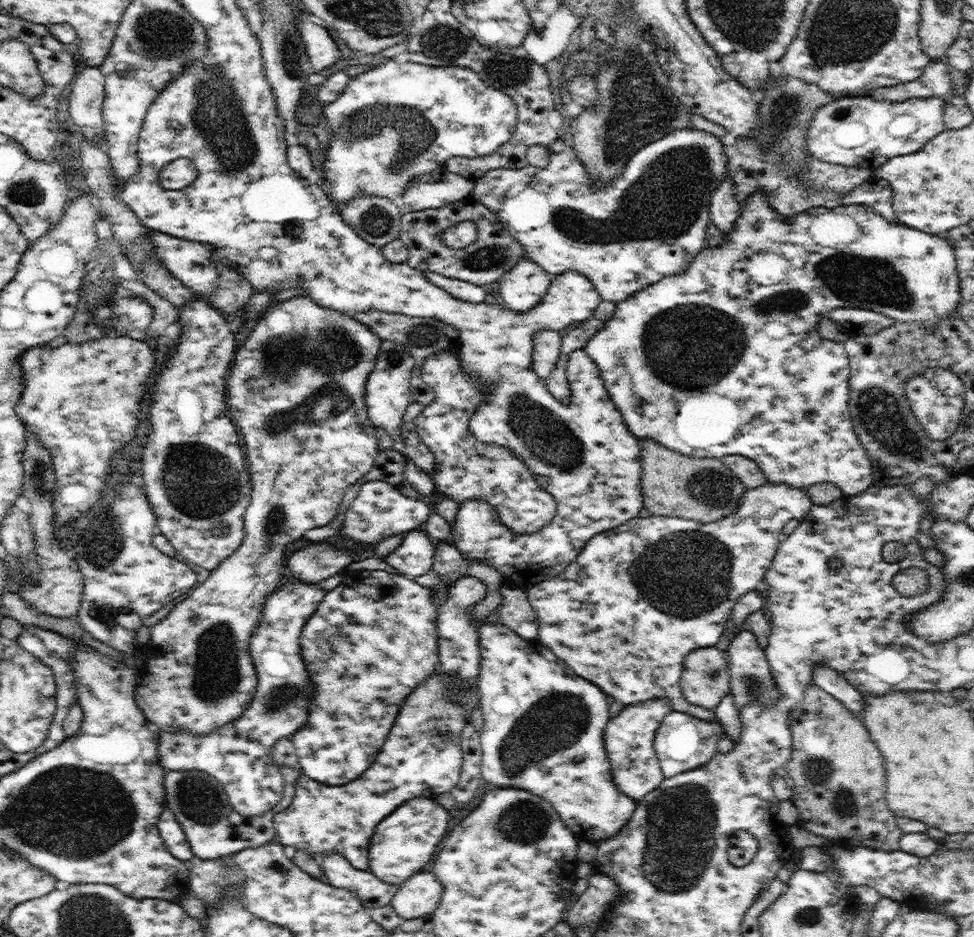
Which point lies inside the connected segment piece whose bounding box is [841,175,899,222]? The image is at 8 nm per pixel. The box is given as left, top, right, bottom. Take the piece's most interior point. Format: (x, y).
(877, 193)

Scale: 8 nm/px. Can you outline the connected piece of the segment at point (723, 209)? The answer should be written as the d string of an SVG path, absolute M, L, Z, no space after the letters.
M728 175L718 188L714 190L709 206L710 221L716 224L716 228L728 237L736 228L736 220L740 218L740 202L734 196L734 183L732 176Z

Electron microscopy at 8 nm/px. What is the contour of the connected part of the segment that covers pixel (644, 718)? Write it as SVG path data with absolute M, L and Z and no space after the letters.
M650 699L644 703L625 705L620 714L614 716L606 726L604 742L613 780L626 796L636 801L650 791L657 790L665 779L654 750L654 739L662 720L672 711L668 699Z

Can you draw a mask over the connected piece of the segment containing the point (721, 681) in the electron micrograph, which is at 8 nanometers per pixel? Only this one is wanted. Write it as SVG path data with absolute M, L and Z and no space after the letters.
M716 647L700 648L685 657L680 686L688 702L715 709L729 692L729 664Z

